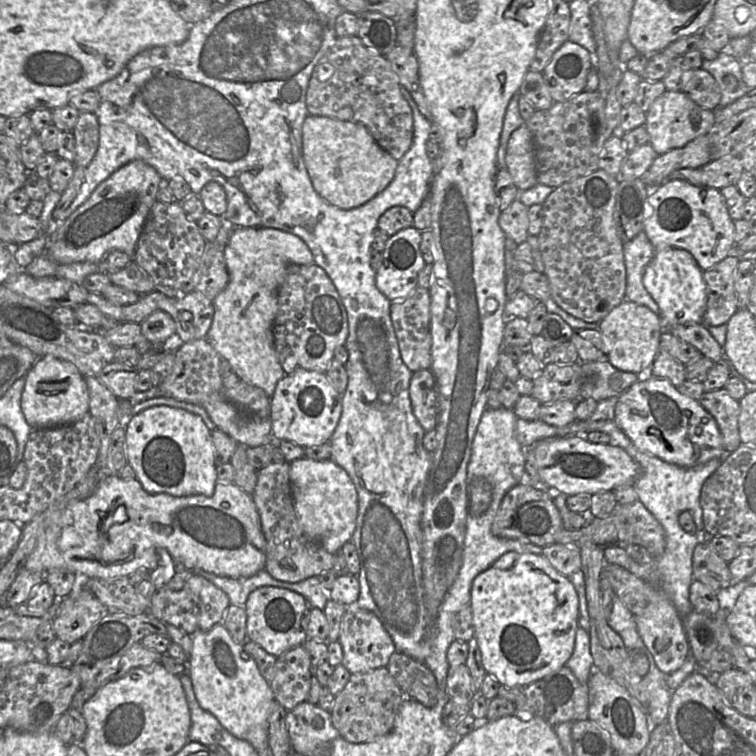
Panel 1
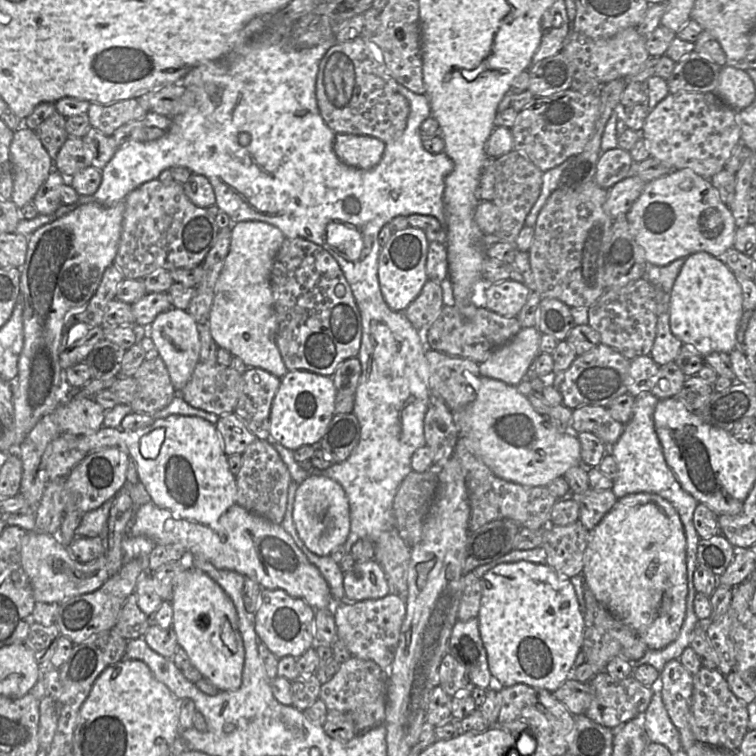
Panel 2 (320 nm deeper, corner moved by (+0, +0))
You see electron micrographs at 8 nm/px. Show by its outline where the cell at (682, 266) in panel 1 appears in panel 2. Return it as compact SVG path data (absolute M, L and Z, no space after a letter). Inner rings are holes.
M697 252L685 258L670 293L669 311L673 335L703 357L713 352L729 354L736 348L737 330L744 313L742 289L734 272L719 258L706 252Z

